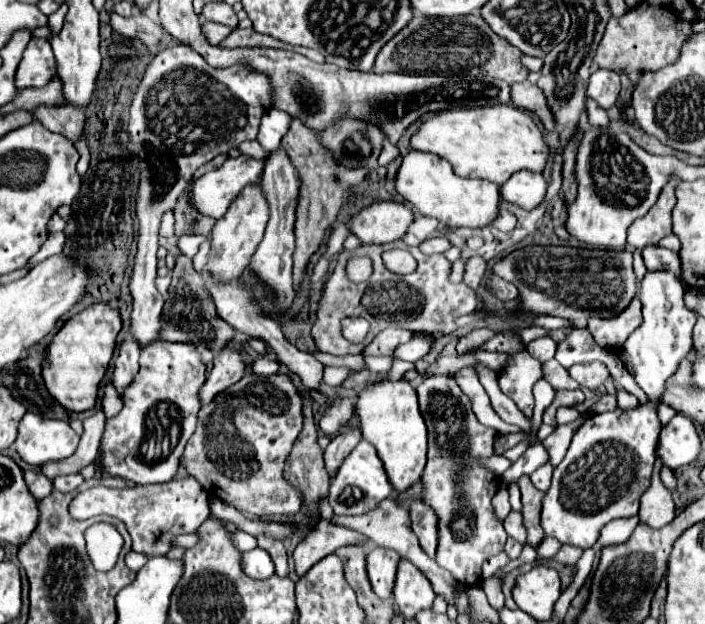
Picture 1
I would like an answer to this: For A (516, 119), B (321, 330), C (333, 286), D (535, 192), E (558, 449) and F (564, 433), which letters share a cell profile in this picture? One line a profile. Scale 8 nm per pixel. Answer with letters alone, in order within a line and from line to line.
A
B C
D
E F

